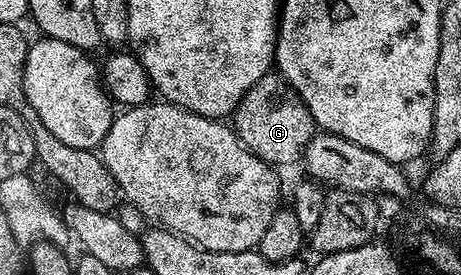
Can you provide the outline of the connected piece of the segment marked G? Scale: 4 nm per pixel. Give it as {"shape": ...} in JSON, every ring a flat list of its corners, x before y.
{"shape":[[278,72,261,76,261,80,245,92,233,115,233,129,246,150,276,168,287,166,290,162,298,163,311,137,317,133,309,108]]}

